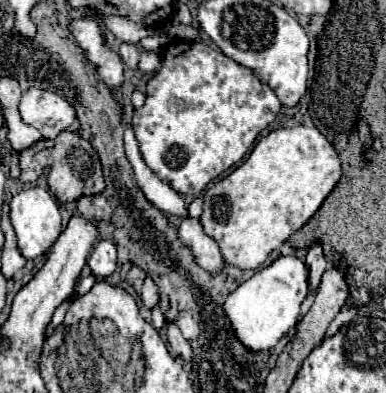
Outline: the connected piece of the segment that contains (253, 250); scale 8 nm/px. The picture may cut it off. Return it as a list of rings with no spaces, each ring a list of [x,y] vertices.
[[[305,126],[277,128],[261,136],[249,158],[221,182],[211,184],[203,194],[203,214],[199,216],[207,236],[211,236],[223,254],[223,260],[241,270],[257,268],[279,248],[295,230],[299,230],[323,204],[341,178],[341,162],[333,144],[317,130]]]

